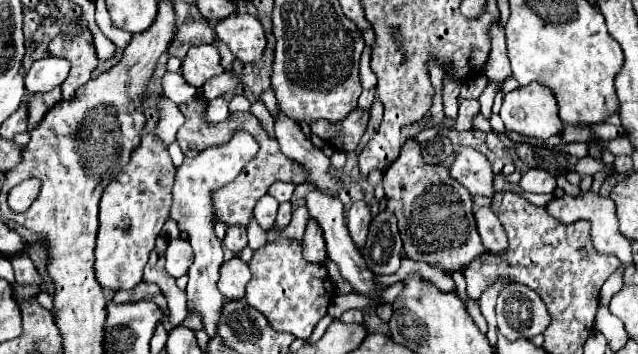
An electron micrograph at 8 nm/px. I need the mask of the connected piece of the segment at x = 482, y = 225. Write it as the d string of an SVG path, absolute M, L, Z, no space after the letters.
M473 206L475 208L475 222L479 236L483 240L483 246L489 248L495 254L501 254L507 248L507 234L503 232L503 226L499 224L497 214L489 206Z

